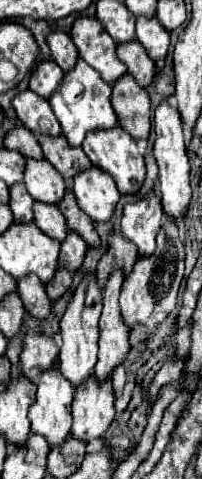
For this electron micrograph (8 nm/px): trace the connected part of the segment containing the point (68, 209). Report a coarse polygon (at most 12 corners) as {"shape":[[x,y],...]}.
{"shape":[[66,191],[58,209],[68,229],[80,233],[88,247],[98,249],[100,237],[92,219],[76,205]]}

